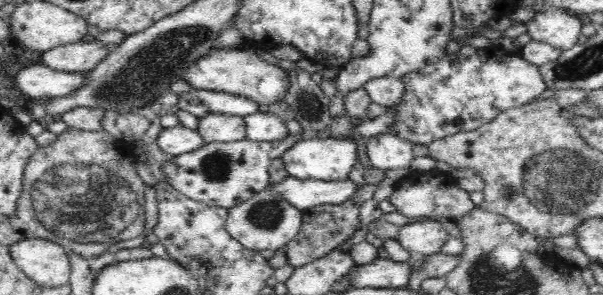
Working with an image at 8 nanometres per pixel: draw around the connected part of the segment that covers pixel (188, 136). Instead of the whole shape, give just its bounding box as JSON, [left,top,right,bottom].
[155,124,206,155]

